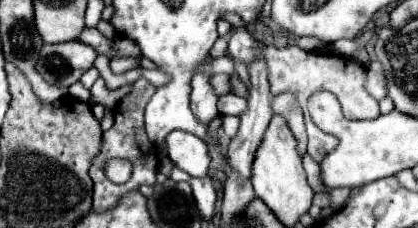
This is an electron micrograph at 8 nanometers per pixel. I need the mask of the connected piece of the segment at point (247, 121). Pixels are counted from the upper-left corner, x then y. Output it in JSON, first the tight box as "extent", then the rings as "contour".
{"extent":[227,57,273,179],"contour":[[[257,57],[251,67],[249,67],[249,77],[251,77],[251,89],[249,89],[249,95],[247,95],[247,109],[239,115],[241,119],[241,125],[239,125],[239,131],[237,135],[231,139],[229,143],[229,151],[227,151],[227,163],[233,167],[233,171],[237,171],[237,175],[241,179],[251,179],[251,165],[253,165],[253,159],[255,159],[255,151],[257,147],[261,145],[261,139],[263,139],[263,133],[267,131],[269,127],[269,121],[273,117],[273,111],[271,111],[271,91],[269,91],[269,81],[267,81],[267,65],[263,61],[263,57]]]}

